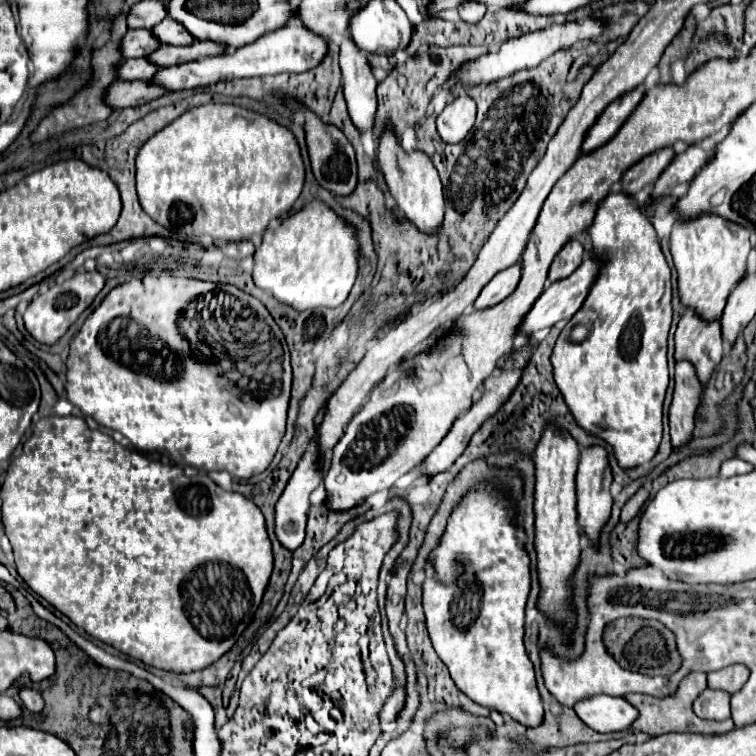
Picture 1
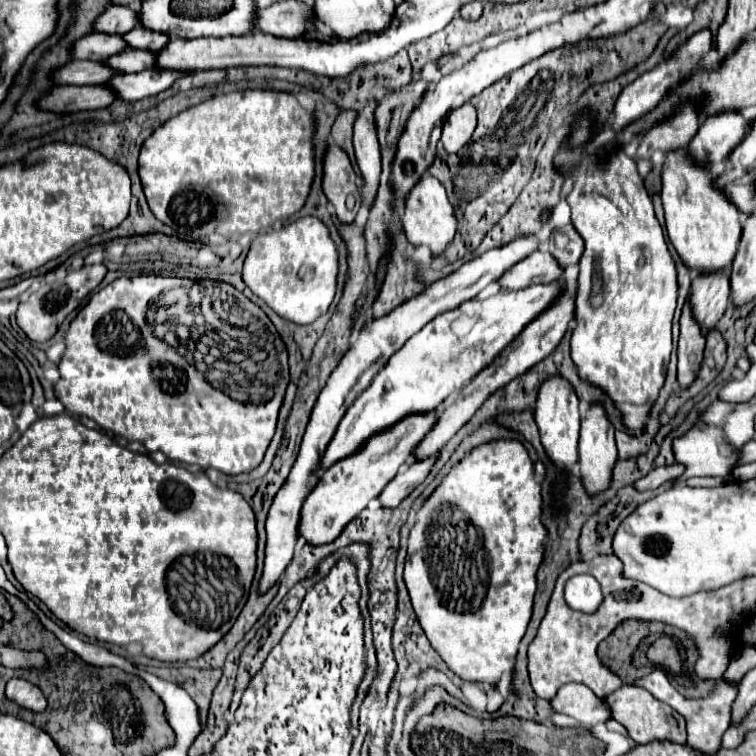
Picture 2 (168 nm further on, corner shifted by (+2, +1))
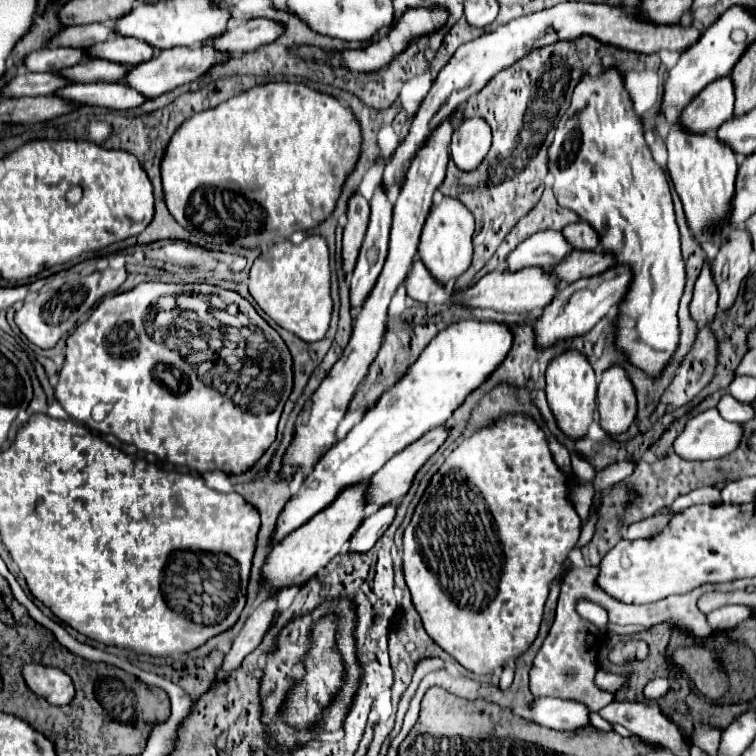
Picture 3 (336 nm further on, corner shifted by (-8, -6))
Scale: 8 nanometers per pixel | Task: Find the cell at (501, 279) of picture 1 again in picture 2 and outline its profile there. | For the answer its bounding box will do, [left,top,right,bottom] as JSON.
[502,252,564,290]

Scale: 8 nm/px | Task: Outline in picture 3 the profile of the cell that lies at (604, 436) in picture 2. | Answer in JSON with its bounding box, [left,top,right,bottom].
[598,367,636,433]

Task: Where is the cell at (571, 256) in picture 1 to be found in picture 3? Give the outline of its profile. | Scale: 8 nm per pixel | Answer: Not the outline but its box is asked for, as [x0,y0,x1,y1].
[562,221,598,251]

